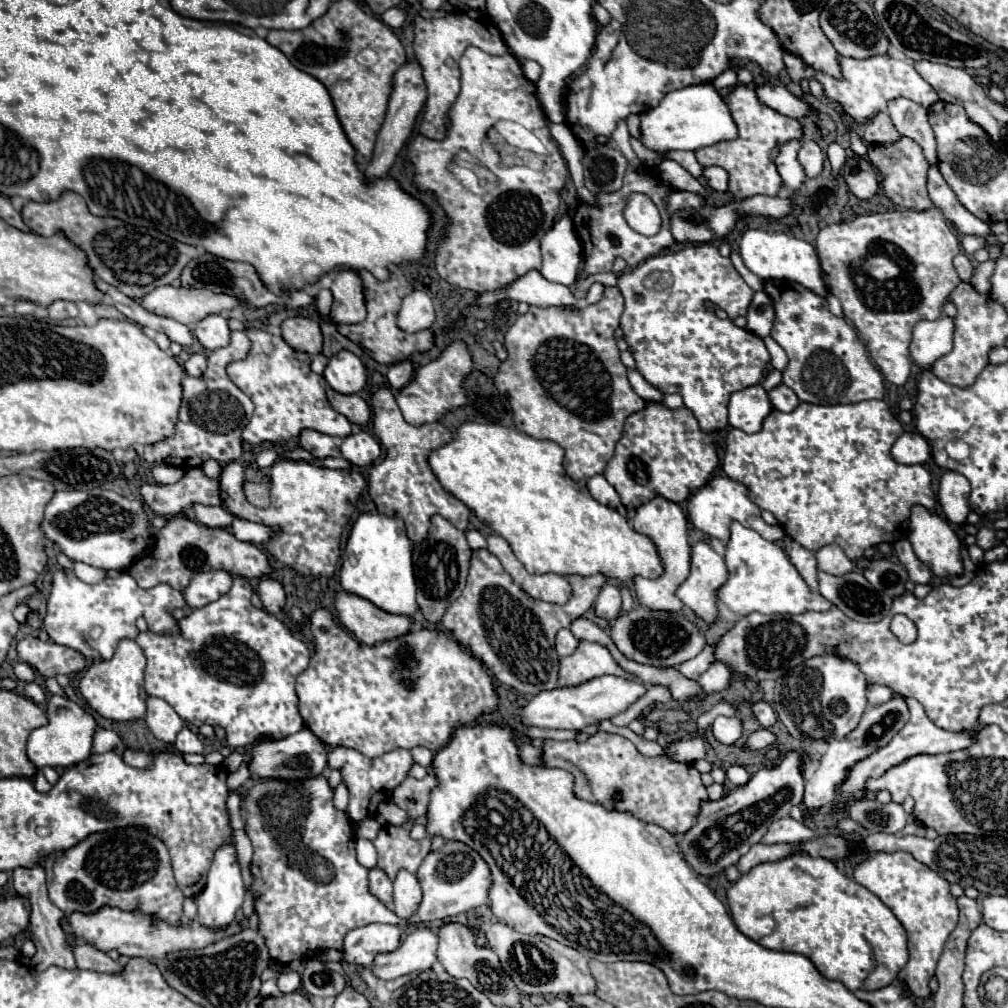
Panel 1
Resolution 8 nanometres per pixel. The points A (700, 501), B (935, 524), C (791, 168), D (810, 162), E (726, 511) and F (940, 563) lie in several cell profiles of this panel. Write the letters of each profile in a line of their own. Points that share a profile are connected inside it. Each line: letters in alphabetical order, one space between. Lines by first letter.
A E
B F
C
D

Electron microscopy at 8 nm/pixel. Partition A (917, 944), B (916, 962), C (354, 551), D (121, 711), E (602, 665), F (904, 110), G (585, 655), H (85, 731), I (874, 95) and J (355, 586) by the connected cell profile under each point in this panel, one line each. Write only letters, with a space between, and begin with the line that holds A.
A B
C J
D
E G
F
H
I

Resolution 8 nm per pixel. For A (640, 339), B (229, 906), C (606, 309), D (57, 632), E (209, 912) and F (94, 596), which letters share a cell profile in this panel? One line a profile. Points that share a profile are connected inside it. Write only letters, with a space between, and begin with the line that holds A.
A
B E
C
D F

